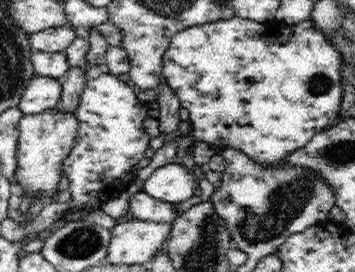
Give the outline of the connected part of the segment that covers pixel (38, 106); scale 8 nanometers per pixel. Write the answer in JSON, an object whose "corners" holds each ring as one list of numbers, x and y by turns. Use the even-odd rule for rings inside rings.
{"corners":[[34,76,20,99,18,110,22,114,40,114,53,111,59,105,62,85,58,80,48,77]]}

